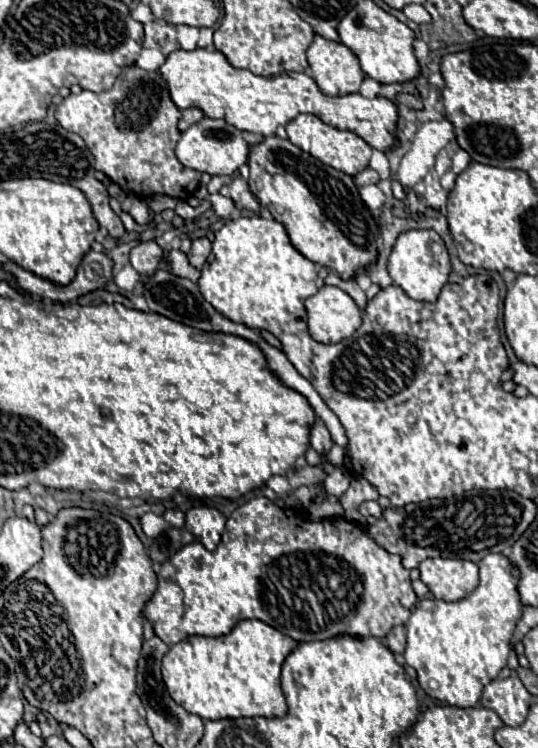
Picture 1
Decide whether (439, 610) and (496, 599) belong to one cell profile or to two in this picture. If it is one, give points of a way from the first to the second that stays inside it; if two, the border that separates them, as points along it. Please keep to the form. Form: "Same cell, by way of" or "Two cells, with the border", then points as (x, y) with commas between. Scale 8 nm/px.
Same cell, by way of (450, 620)

